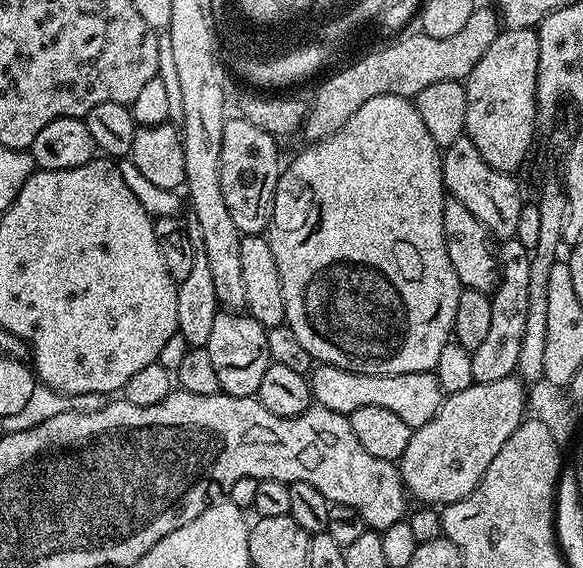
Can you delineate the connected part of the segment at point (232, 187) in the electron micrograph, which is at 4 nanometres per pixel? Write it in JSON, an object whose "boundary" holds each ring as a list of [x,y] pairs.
{"boundary":[[[238,115],[228,116],[225,131],[221,135],[221,195],[225,195],[225,207],[229,207],[229,219],[237,223],[240,234],[263,235],[271,223],[275,188],[279,182],[281,161],[279,165],[280,142],[269,131],[261,131],[261,127],[253,127],[253,123],[245,123]]]}

